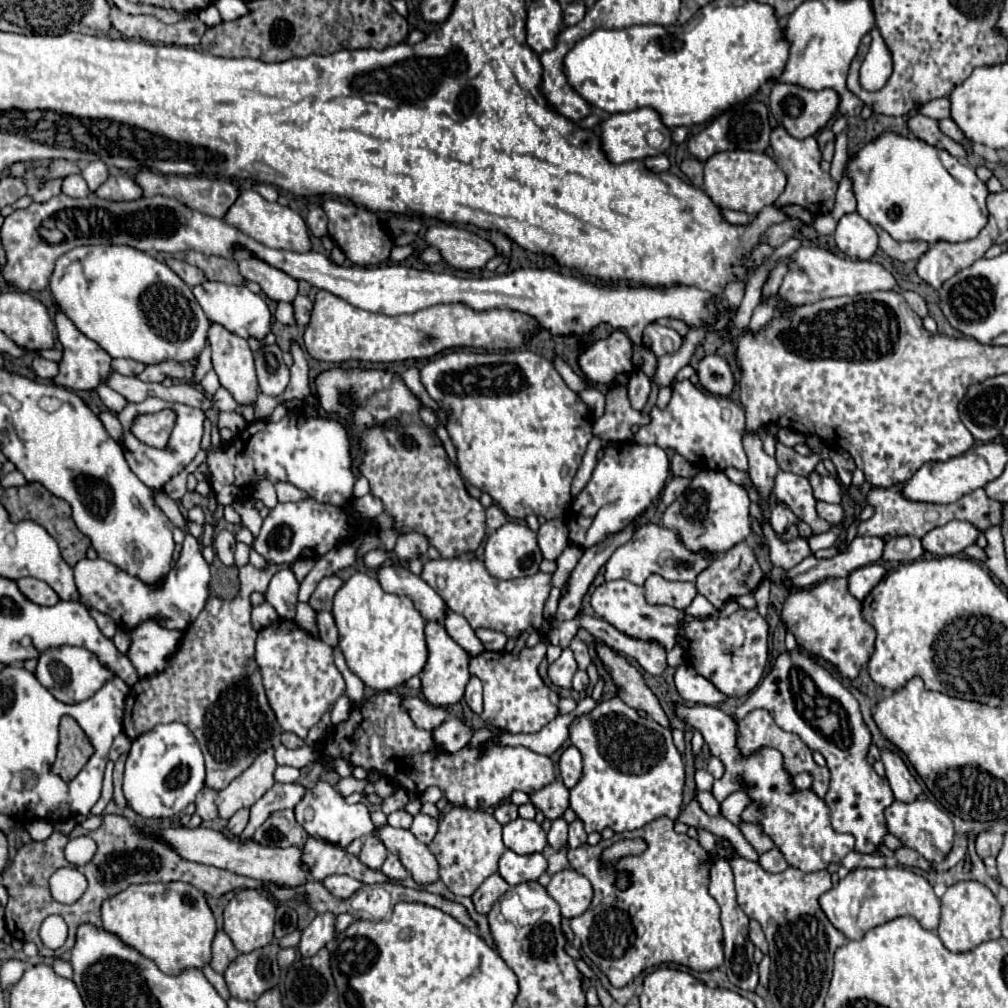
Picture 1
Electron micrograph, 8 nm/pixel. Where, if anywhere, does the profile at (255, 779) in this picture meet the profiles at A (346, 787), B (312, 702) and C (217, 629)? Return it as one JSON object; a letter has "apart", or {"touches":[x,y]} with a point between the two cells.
{"A":"apart","B":"apart","C":{"touches":[245,769]}}

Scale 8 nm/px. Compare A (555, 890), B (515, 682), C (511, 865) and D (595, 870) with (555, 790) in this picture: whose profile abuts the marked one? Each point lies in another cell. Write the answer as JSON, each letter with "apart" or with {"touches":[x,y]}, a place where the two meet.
{"A":"apart","B":"apart","C":"apart","D":"apart"}

